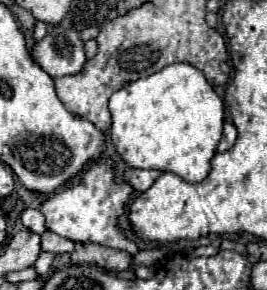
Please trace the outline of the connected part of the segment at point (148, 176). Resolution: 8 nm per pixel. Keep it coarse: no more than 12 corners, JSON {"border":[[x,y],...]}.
{"border":[[128,170],[124,180],[146,192],[160,170]]}

